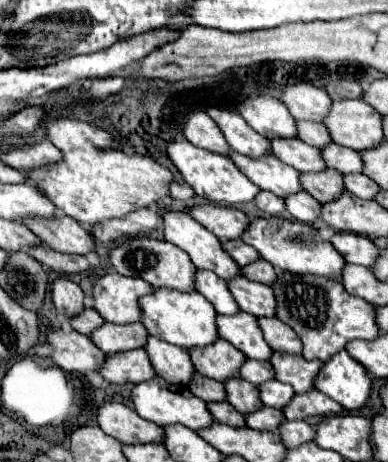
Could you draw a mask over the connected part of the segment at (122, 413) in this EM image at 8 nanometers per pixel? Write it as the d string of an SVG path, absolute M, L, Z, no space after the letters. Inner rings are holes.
M106 402L98 412L100 428L122 444L162 444L164 428L140 418L132 408L120 402Z

